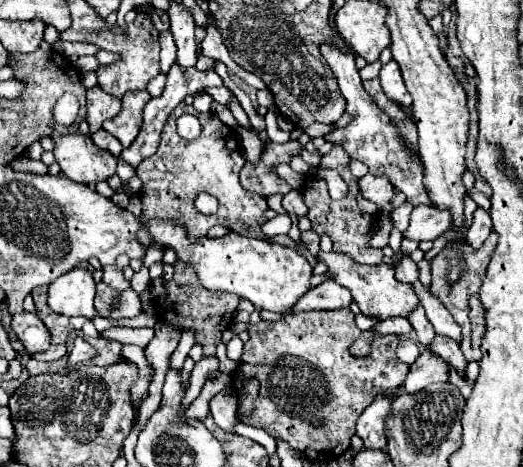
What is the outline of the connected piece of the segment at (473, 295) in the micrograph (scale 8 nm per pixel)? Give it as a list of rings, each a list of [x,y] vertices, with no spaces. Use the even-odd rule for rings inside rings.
[[[491,233],[489,239],[479,249],[473,249],[471,245],[461,241],[459,243],[459,253],[457,253],[457,249],[453,249],[453,243],[449,243],[439,255],[435,255],[431,259],[431,271],[433,271],[431,293],[443,301],[443,305],[449,309],[453,319],[459,323],[461,333],[463,333],[461,351],[463,351],[467,361],[479,361],[481,359],[481,337],[485,333],[485,321],[483,321],[483,305],[479,303],[479,287],[481,287],[481,283],[485,279],[485,269],[489,265],[489,259],[491,259],[493,251],[495,251],[495,233]],[[453,257],[461,259],[465,269],[463,269],[461,277],[455,283],[449,283],[447,269],[453,267]]]

